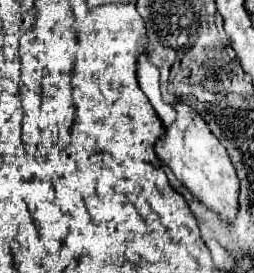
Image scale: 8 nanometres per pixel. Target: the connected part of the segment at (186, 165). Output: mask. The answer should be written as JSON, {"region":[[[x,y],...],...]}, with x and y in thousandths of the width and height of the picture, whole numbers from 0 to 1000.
{"region":[[[724,374],[685,381],[693,440],[646,469],[646,491],[606,527],[606,557],[638,593],[654,593],[693,652],[819,762],[850,769],[874,806],[913,806],[937,777],[937,652],[921,630],[921,608],[906,593],[906,571],[890,542],[866,527],[866,513],[827,484],[819,454],[795,440],[756,388]]]}

